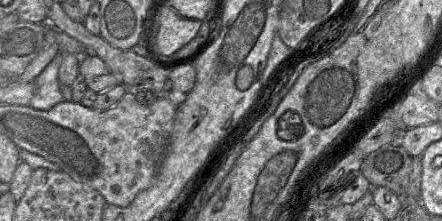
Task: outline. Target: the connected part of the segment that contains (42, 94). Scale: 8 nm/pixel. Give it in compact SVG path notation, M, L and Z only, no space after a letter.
M59 53L35 78L35 93L29 106L36 110L48 111L56 104L63 102L60 91L58 71L64 53Z

